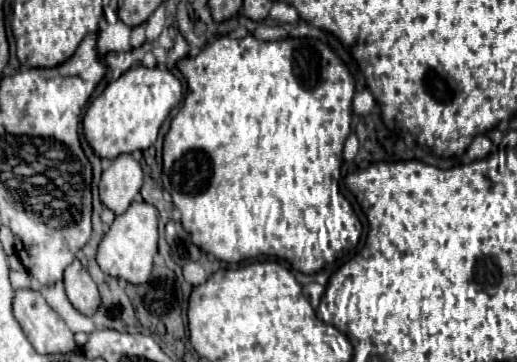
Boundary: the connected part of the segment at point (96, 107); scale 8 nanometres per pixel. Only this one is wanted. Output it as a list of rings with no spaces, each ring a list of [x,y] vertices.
[[[141,64],[133,66],[113,80],[87,108],[83,116],[83,134],[89,146],[101,158],[117,158],[119,154],[131,154],[135,150],[147,150],[155,140],[163,120],[169,116],[183,98],[183,88],[179,78],[175,78],[165,66],[145,68]]]

